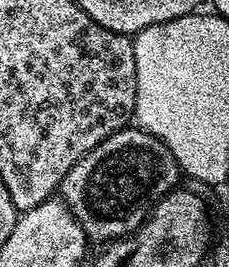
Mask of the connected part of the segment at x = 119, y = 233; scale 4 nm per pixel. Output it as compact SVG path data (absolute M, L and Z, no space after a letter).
M129 126L119 128L83 156L66 174L58 192L89 241L111 242L135 234L152 207L181 183L180 175L180 163L161 140L139 126Z

